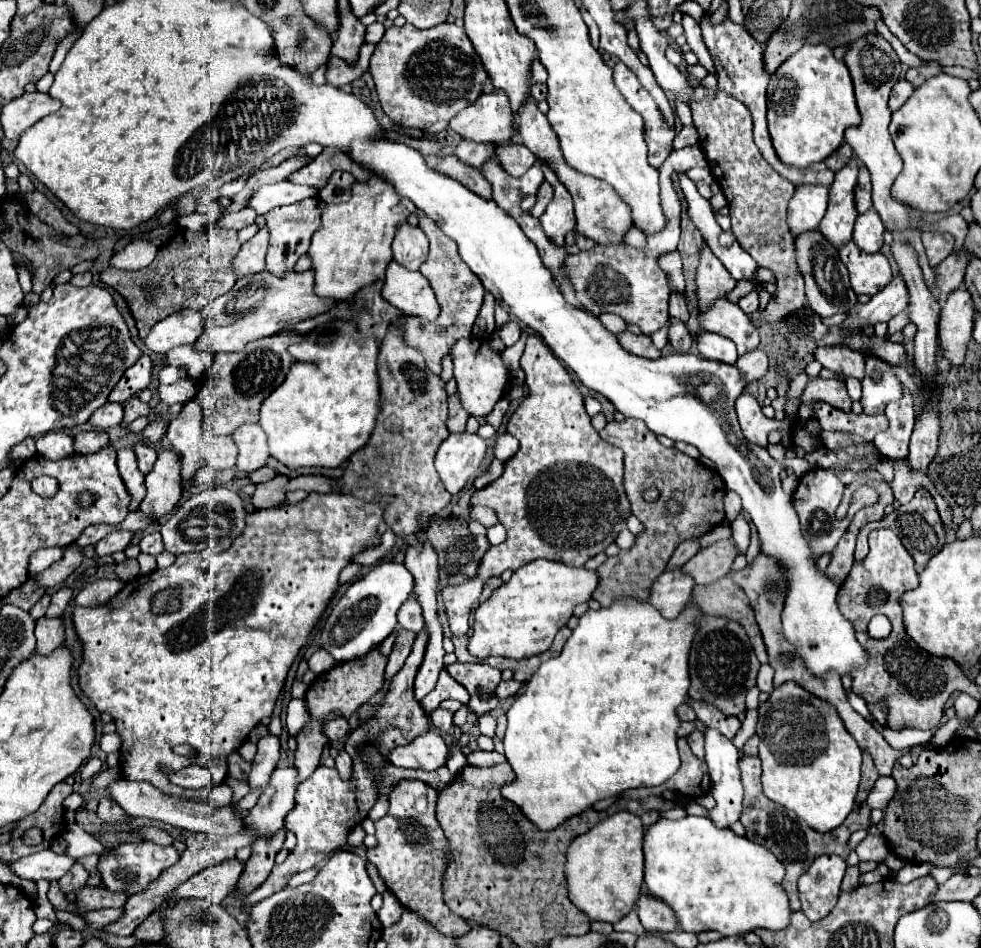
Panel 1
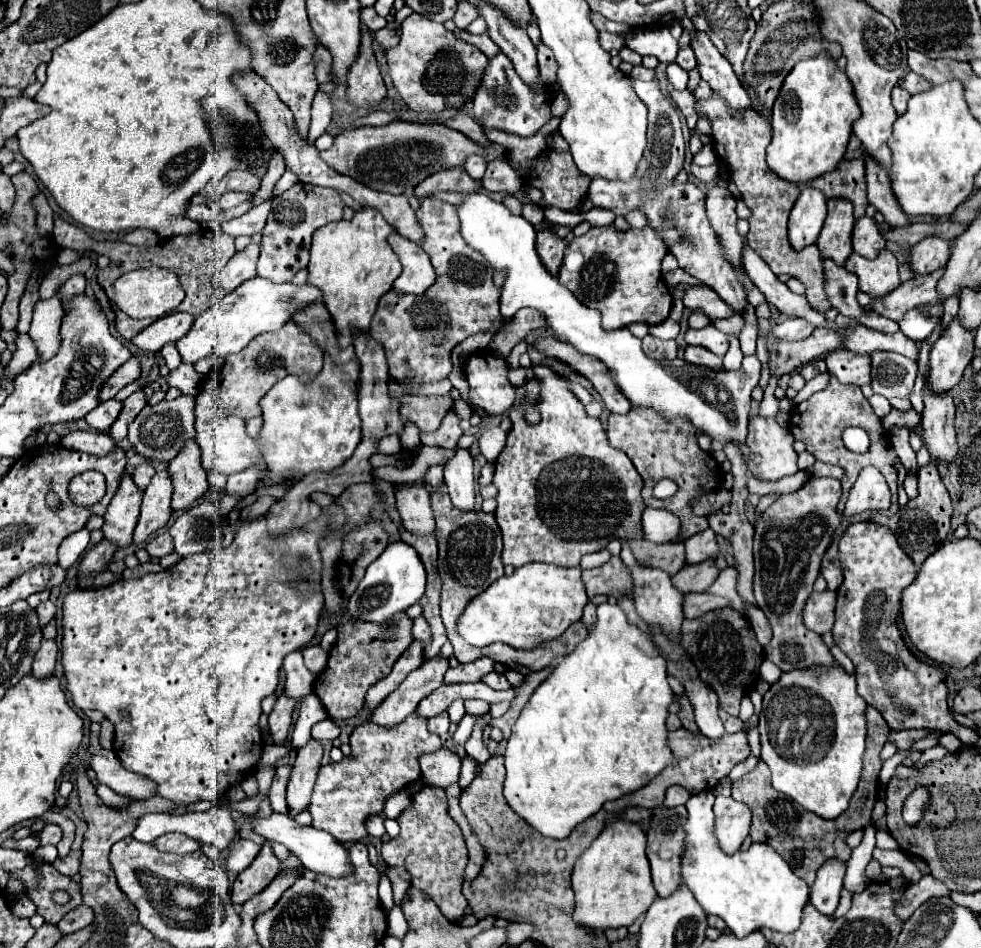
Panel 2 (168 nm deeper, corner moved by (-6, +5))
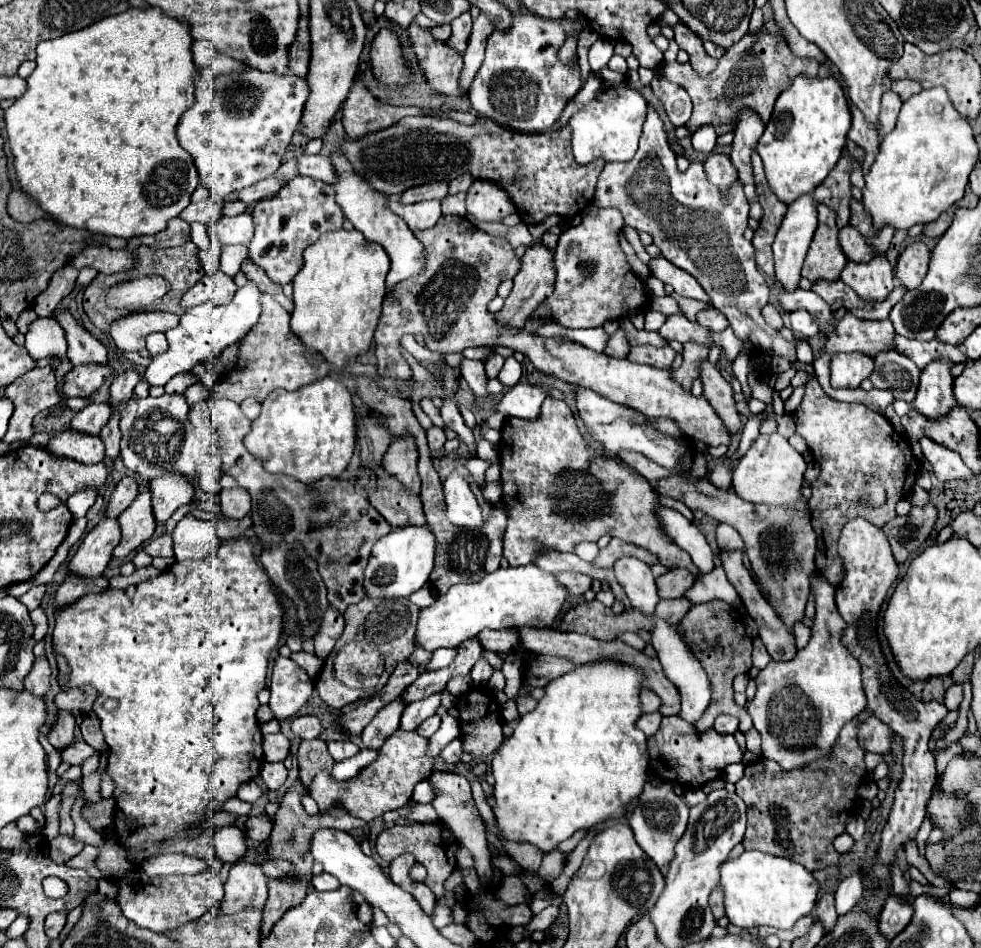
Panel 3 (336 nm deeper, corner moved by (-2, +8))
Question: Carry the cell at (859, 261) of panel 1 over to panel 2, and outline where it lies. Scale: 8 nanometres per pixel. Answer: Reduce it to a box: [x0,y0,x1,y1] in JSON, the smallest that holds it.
[844,250,900,296]

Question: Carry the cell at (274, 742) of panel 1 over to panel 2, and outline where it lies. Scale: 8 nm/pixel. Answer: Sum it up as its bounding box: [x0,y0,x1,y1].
[268,694,298,746]

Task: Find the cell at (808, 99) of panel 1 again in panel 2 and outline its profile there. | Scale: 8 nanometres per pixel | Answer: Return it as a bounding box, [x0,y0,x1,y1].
[766,54,860,182]

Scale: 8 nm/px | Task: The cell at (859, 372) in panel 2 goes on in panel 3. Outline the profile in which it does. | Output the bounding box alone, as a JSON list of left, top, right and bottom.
[832,353,874,389]

